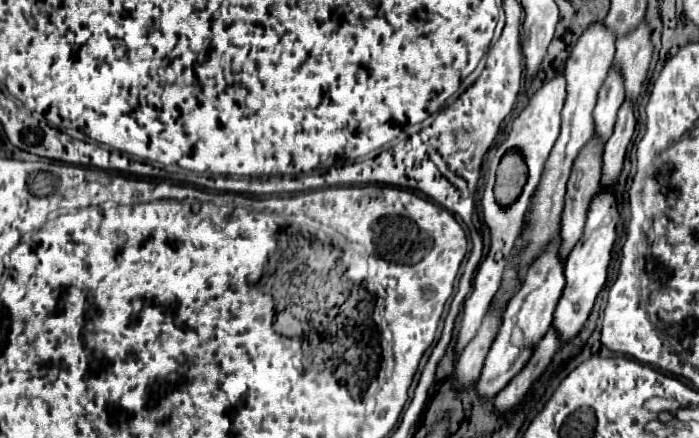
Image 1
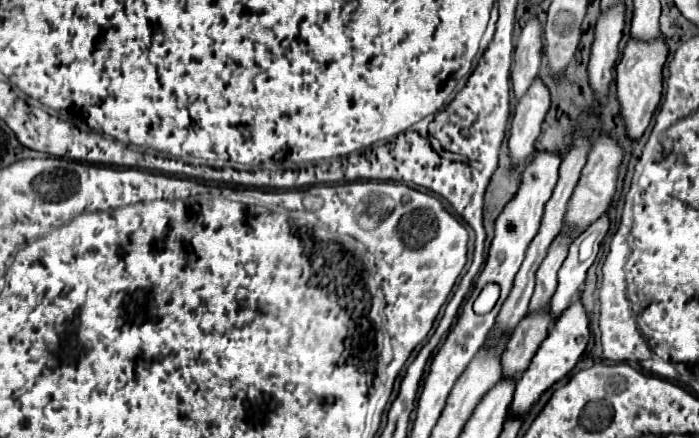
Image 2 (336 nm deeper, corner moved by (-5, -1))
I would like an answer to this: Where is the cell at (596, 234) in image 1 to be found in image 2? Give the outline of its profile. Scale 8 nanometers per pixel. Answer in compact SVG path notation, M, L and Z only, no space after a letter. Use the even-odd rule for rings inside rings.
M575 300L571 304L571 308L567 308L561 314L561 318L555 322L553 330L549 332L549 336L539 346L527 372L523 372L523 376L517 380L515 396L513 396L511 408L507 410L507 418L525 416L531 410L531 406L541 398L541 394L545 390L549 390L555 382L559 382L565 374L569 374L573 370L573 366L577 364L579 356L583 354L587 342L589 342L589 320L587 320L587 314L585 314L585 308L581 306L581 302Z

